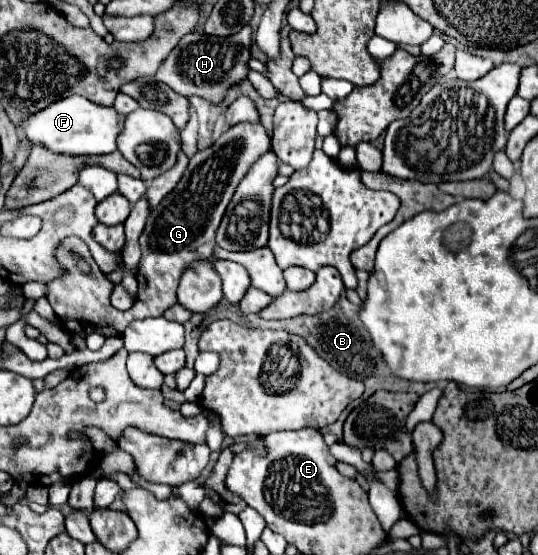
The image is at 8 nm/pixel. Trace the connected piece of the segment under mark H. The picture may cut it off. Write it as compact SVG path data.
M244 26L238 34L228 38L208 36L204 32L190 32L186 34L176 48L168 54L168 58L160 64L156 72L156 80L168 84L180 96L198 94L206 100L220 102L230 84L240 82L248 74L248 60L250 60L250 26Z

